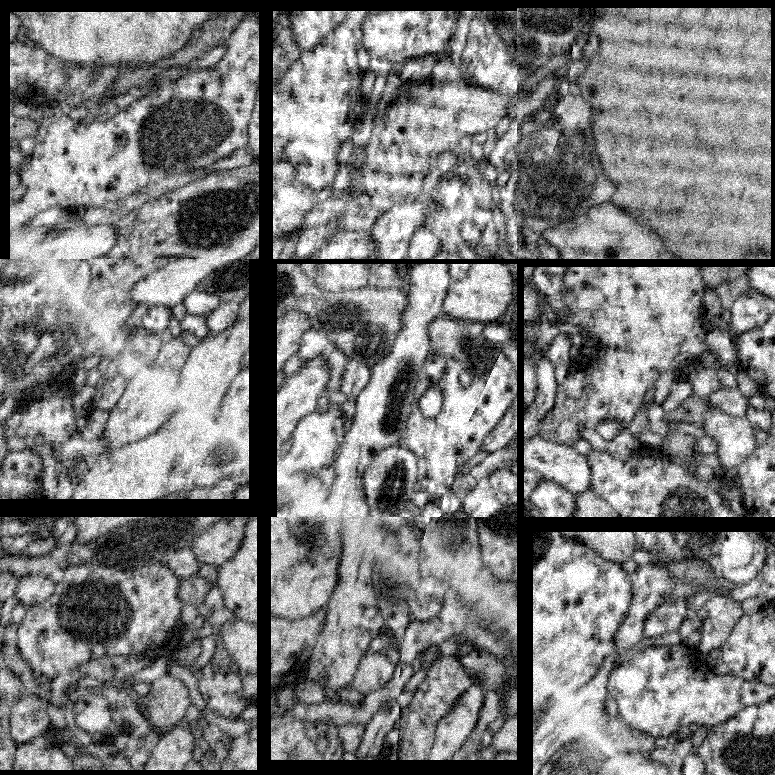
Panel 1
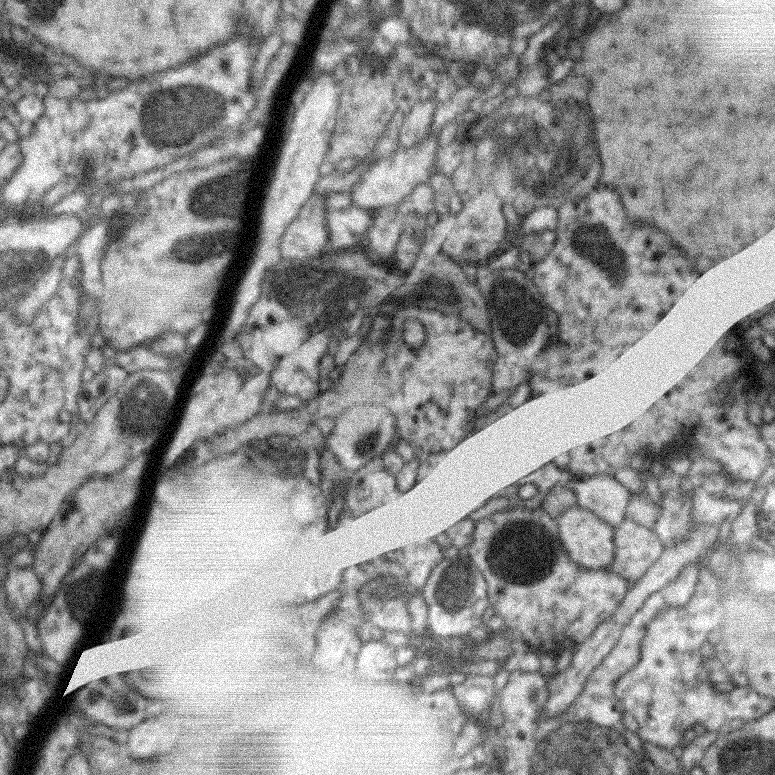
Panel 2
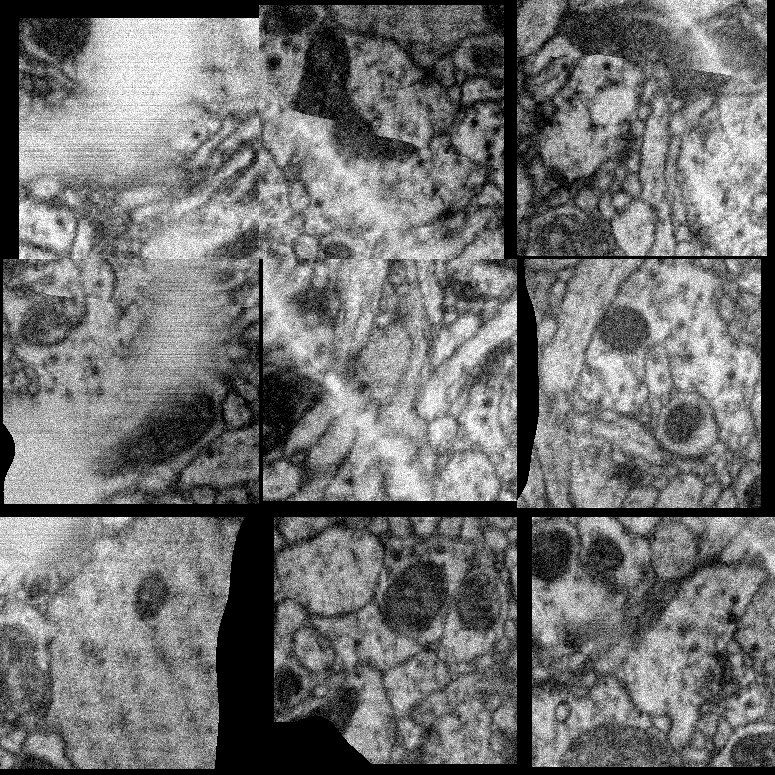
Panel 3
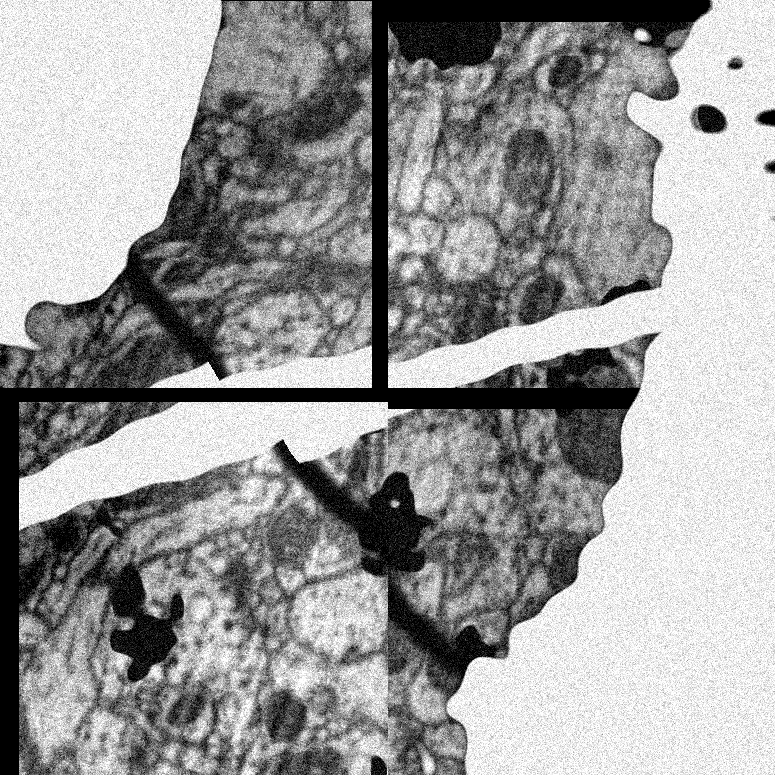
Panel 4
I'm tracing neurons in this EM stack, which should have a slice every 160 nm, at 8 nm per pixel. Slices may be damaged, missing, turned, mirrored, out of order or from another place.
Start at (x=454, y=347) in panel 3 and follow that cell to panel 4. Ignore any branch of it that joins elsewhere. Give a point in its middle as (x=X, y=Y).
(x=467, y=83)

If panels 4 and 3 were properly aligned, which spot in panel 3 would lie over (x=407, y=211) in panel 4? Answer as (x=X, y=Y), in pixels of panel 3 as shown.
(x=414, y=436)

